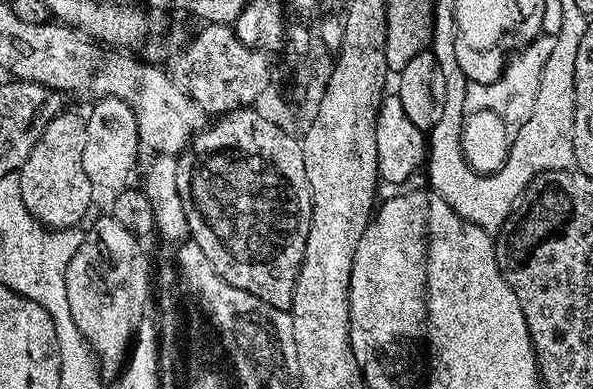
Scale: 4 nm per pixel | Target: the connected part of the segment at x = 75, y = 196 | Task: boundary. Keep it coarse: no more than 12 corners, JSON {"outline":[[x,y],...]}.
{"outline":[[87,120],[48,121],[18,170],[22,203],[50,229],[92,205]]}

